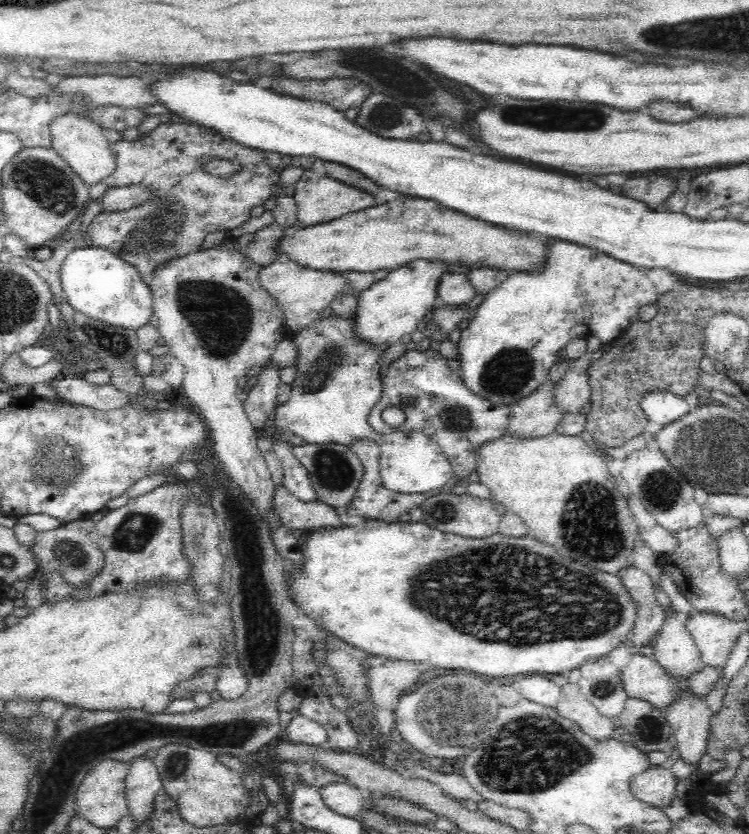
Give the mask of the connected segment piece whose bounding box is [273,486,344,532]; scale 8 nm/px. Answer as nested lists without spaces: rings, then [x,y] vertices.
[[[276,486],[273,508],[288,529],[309,532],[324,528],[344,528],[335,506],[328,506],[328,503],[319,499],[302,502],[284,486]]]

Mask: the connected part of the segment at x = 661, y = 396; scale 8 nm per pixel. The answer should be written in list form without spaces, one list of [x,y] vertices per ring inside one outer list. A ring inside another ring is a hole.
[[[666,391],[646,393],[640,404],[648,422],[646,431],[656,434],[662,427],[682,418],[693,407],[691,399]]]

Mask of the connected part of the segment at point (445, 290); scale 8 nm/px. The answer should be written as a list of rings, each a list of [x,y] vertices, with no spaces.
[[[447,272],[439,280],[437,296],[443,304],[466,304],[477,295],[465,273]]]

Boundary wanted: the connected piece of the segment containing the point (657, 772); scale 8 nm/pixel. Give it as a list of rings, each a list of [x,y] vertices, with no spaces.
[[[650,766],[631,780],[632,795],[651,807],[664,810],[674,800],[677,778],[670,769]]]

